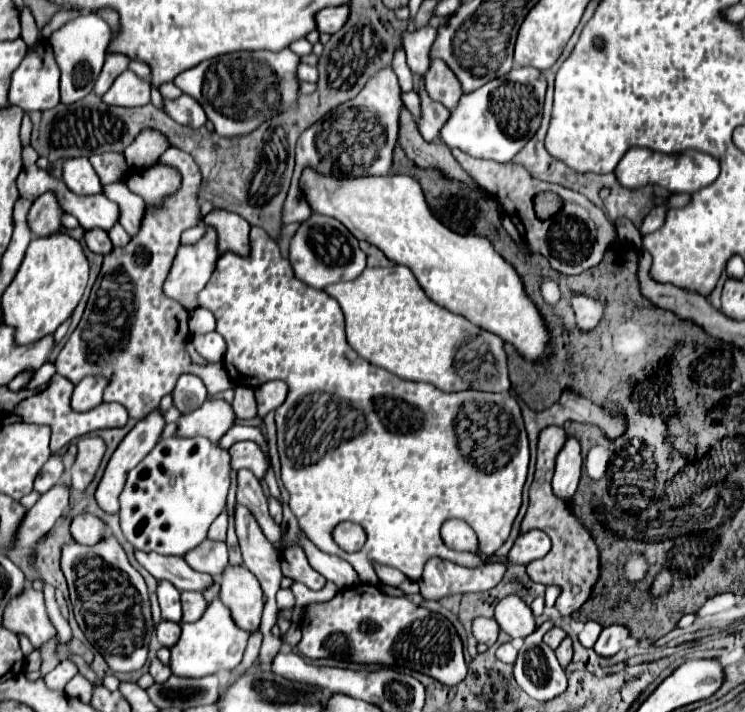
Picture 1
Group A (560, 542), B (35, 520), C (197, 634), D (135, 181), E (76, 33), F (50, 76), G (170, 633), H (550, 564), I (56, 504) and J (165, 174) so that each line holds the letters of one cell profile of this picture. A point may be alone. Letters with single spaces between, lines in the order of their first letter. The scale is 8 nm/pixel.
A H
B I
C
D J
E
F
G

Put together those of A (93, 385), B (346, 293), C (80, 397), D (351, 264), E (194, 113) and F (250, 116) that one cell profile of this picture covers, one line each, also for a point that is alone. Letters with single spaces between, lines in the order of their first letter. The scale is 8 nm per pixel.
A C
B
D
E
F

